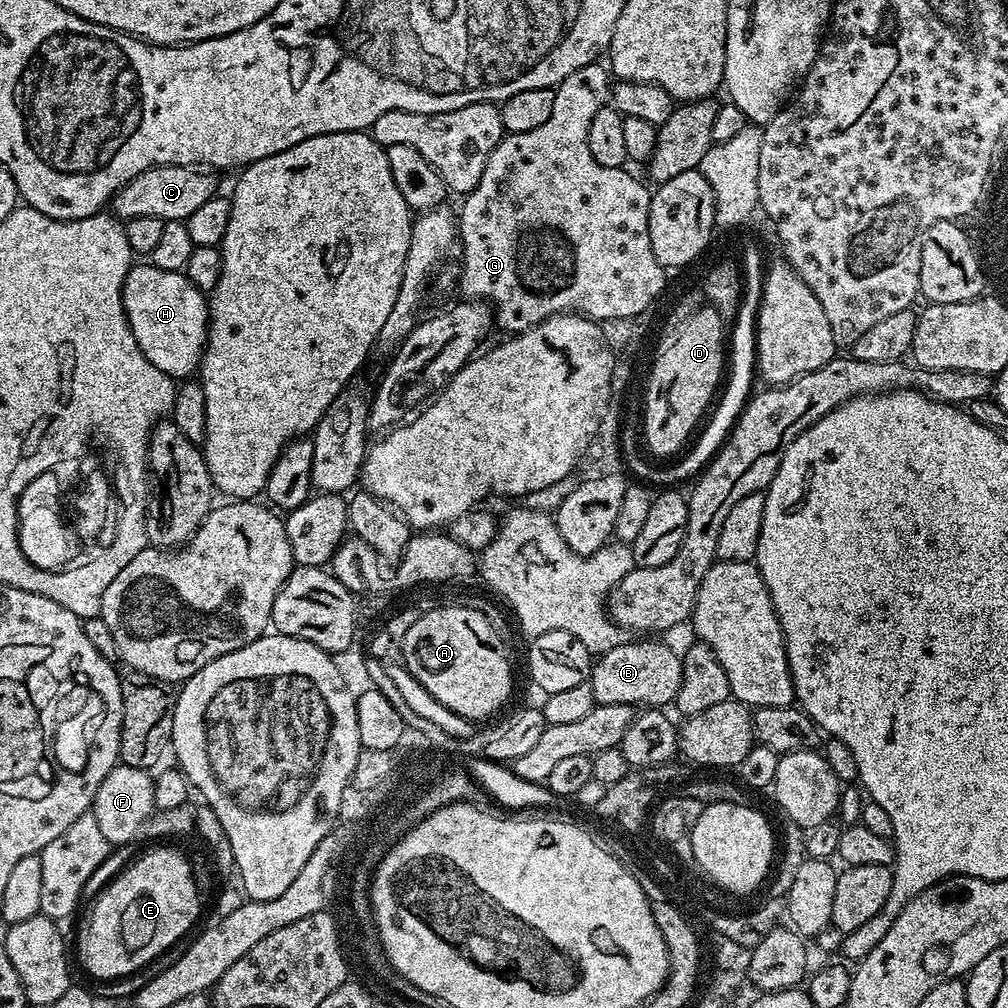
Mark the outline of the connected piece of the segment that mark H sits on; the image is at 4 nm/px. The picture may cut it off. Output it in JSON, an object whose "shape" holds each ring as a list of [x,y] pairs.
{"shape":[[[151,262],[133,263],[122,286],[122,302],[128,325],[136,339],[136,347],[146,354],[150,362],[154,362],[154,366],[158,366],[158,370],[173,378],[188,378],[199,369],[204,343],[208,341],[208,301],[205,293],[200,292],[198,286],[194,286],[194,282],[190,282],[183,272],[158,270],[158,266]]]}

